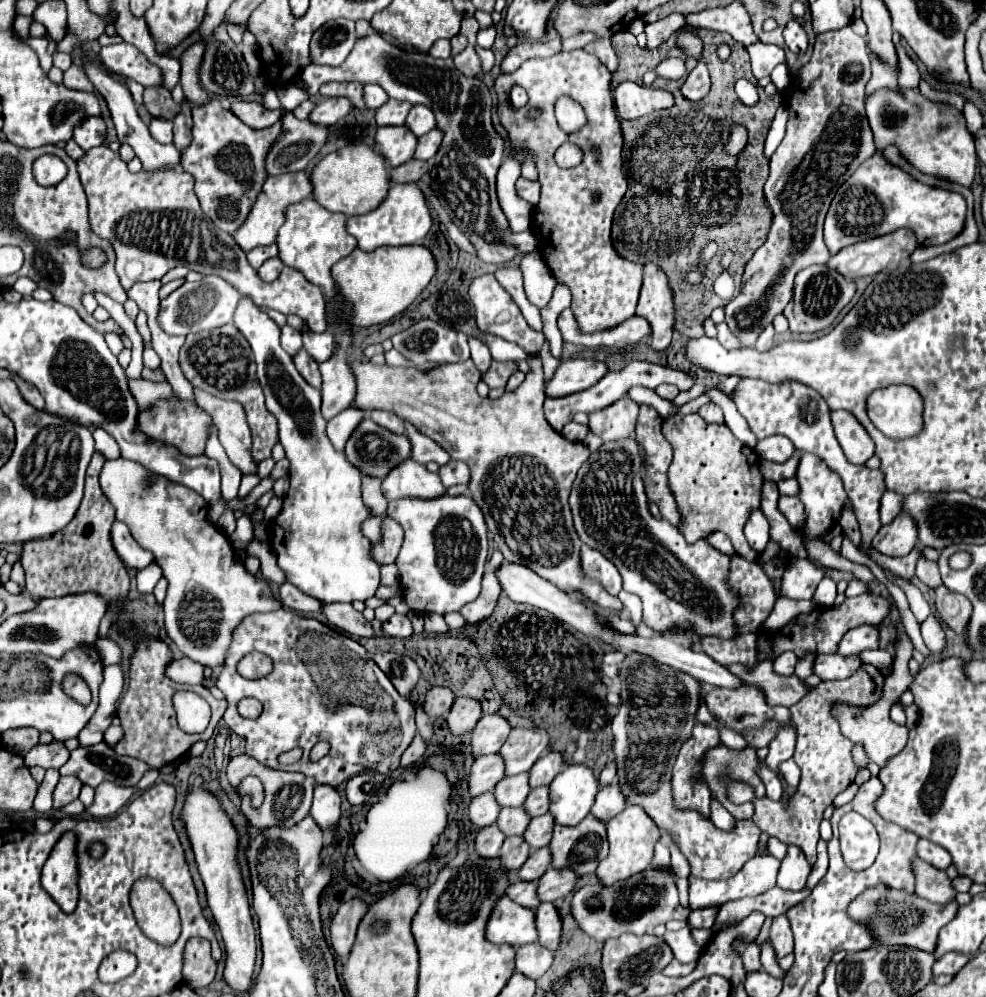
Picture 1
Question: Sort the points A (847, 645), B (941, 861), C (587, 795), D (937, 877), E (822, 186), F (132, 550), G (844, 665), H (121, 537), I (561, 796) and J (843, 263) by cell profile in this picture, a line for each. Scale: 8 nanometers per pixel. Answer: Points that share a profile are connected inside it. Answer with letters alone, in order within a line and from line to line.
A
B
C I
D
E
F H
G
J

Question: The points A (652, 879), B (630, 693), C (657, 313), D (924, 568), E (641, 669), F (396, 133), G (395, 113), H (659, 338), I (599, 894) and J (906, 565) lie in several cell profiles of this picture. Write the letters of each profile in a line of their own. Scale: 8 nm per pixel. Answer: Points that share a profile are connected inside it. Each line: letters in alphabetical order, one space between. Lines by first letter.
A I
B E
C H
D
F
G
J

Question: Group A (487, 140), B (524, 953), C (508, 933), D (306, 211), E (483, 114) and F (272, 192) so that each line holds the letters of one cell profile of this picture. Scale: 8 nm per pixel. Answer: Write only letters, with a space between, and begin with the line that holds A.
A E
B
C
D
F

